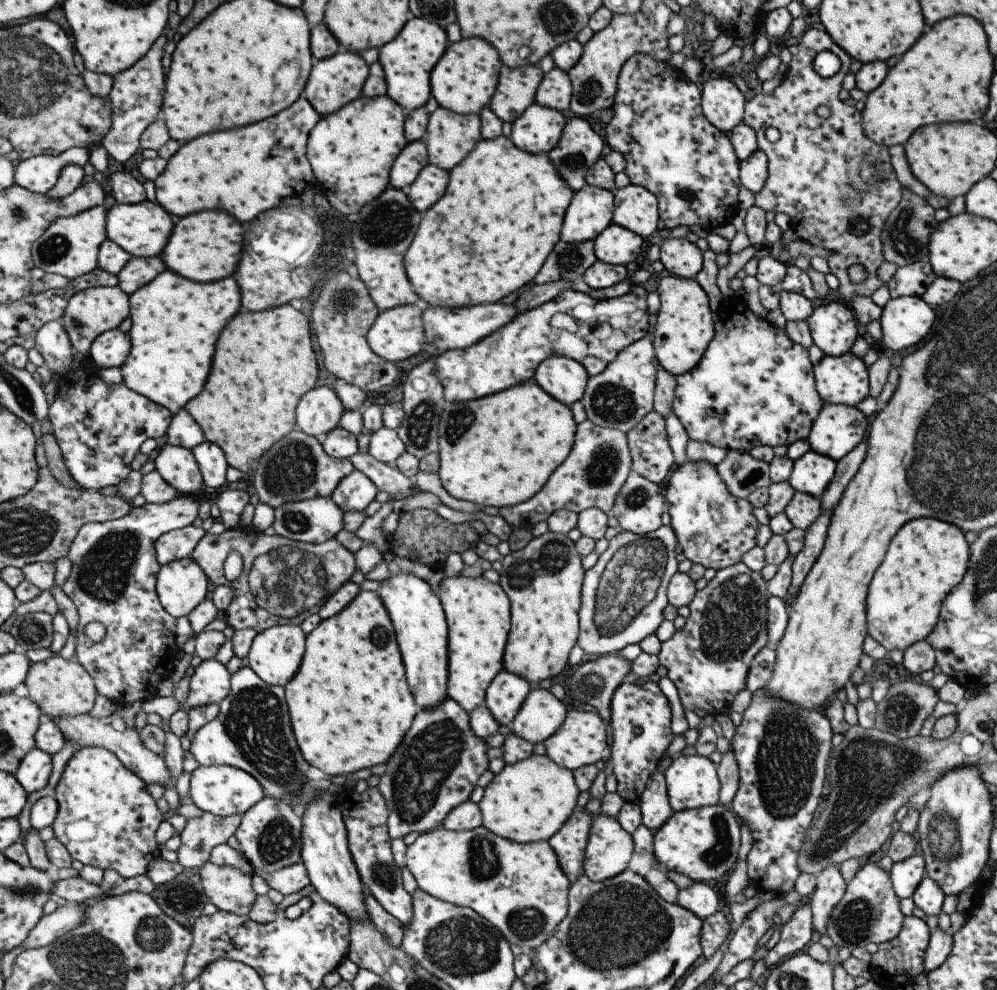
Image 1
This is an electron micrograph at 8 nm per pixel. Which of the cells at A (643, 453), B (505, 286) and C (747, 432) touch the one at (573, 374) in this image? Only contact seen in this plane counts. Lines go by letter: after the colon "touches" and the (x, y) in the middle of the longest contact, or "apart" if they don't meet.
A: apart
B: apart
C: apart

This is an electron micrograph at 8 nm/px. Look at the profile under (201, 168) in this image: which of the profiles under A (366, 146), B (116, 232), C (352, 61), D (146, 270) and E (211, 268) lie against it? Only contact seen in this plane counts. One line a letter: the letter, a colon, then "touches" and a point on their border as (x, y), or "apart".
A: touches (305, 149)
B: touches (166, 209)
C: touches (312, 107)
D: apart
E: touches (209, 209)

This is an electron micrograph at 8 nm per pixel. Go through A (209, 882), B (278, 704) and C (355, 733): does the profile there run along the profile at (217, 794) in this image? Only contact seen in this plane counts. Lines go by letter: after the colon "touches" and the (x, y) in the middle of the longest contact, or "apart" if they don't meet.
A: apart
B: touches (237, 768)
C: apart

